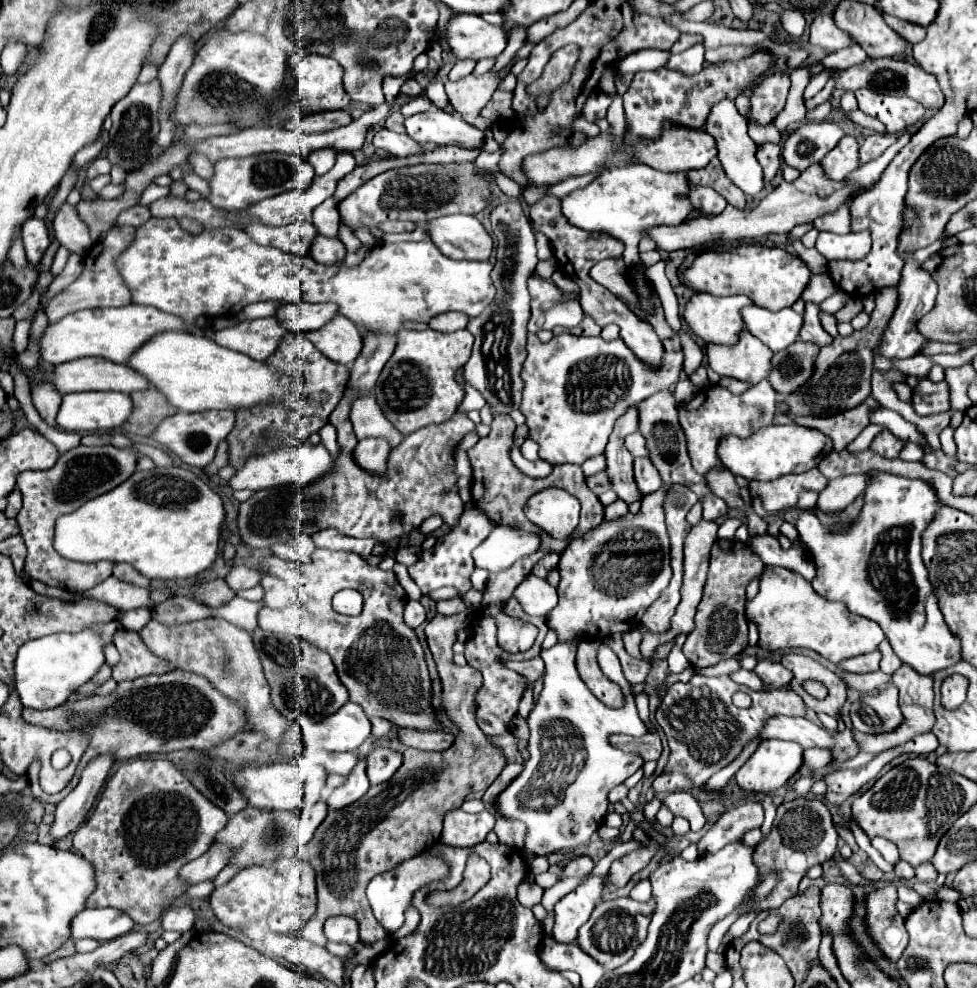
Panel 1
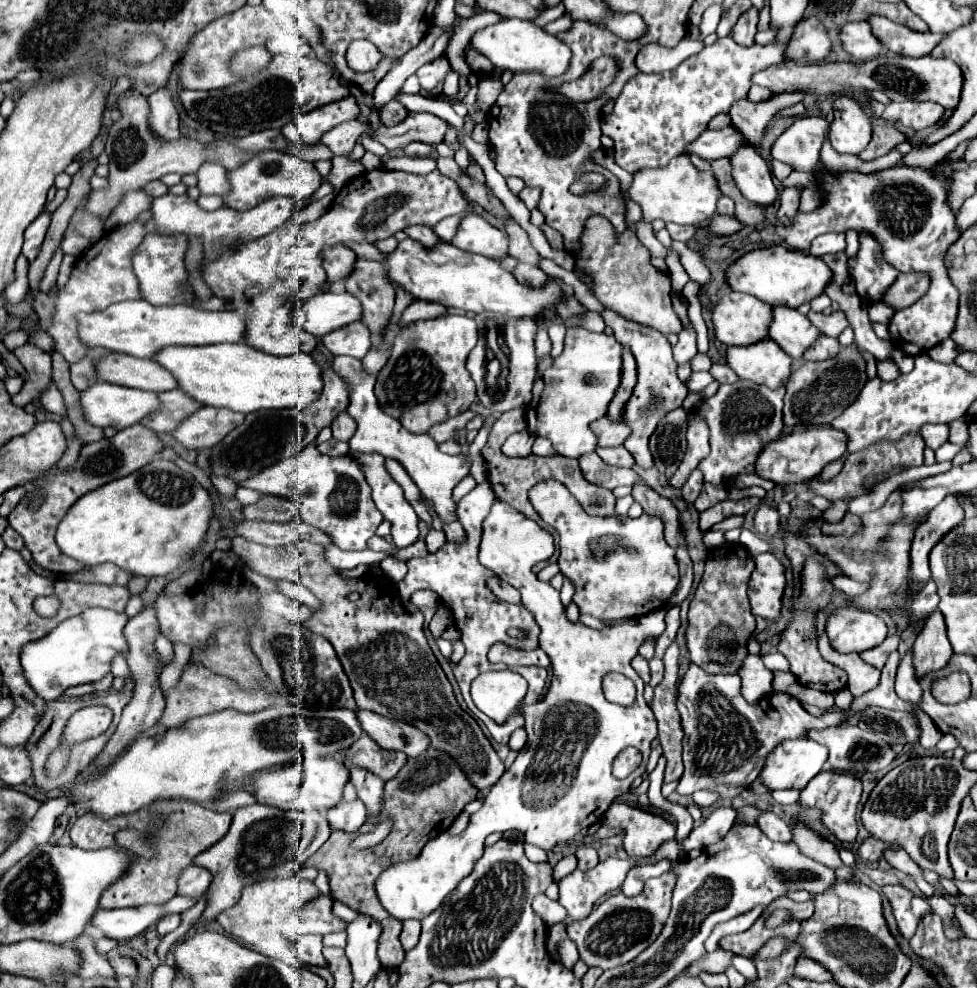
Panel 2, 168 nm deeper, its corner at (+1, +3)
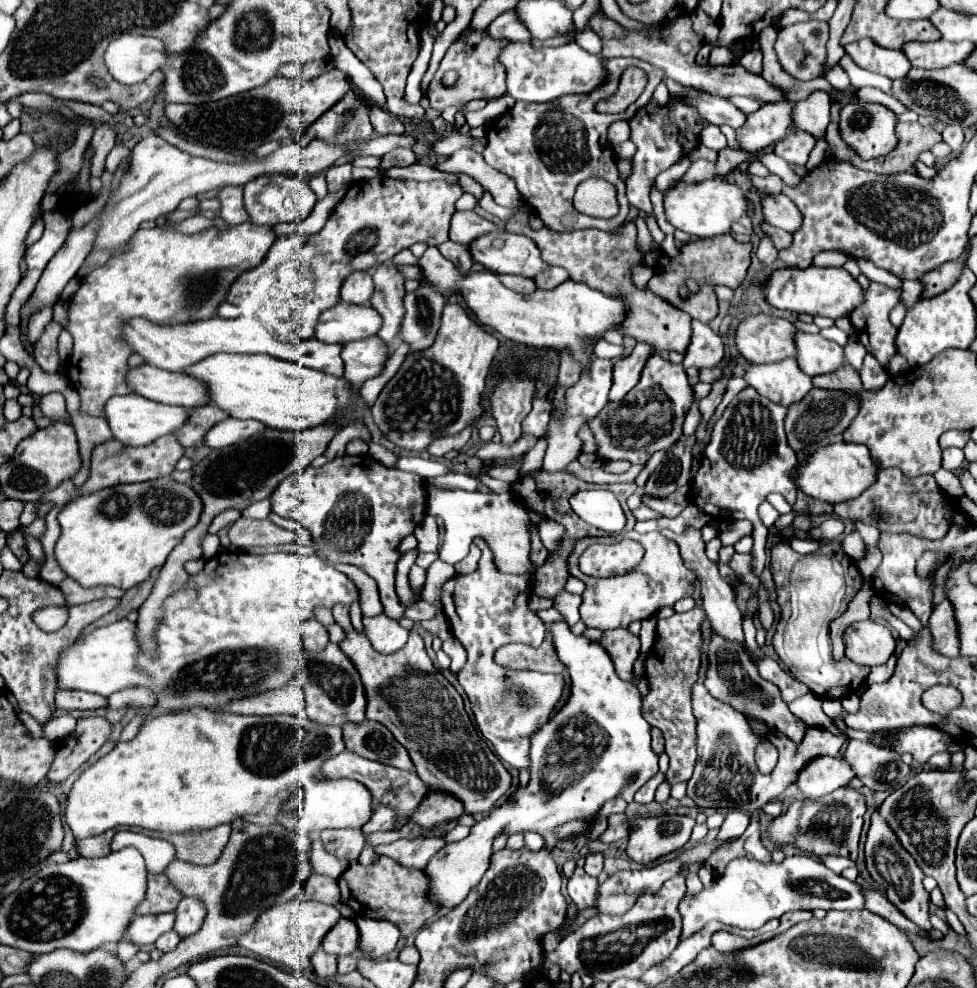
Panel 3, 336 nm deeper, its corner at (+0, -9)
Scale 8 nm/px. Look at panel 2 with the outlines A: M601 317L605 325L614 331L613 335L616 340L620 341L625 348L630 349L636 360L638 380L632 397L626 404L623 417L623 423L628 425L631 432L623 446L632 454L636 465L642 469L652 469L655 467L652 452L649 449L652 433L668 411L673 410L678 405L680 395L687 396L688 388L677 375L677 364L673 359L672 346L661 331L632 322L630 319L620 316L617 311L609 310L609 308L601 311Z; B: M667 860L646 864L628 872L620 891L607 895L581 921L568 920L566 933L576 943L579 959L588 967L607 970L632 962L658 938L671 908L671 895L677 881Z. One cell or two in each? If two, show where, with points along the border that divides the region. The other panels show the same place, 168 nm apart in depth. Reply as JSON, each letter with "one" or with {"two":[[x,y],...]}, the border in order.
{"A":"one","B":{"two":[[669,870],[652,877],[638,894],[626,895],[619,891]]}}

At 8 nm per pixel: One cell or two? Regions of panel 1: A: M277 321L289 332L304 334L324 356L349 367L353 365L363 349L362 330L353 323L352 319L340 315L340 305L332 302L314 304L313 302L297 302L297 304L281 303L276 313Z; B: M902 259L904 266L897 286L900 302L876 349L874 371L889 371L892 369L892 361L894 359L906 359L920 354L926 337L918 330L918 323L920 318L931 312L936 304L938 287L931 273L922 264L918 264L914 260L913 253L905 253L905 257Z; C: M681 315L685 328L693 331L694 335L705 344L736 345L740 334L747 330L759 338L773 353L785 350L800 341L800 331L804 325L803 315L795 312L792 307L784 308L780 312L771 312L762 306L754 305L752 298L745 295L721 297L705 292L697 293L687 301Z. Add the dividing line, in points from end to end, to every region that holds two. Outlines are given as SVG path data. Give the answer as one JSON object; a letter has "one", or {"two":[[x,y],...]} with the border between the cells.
{"A":{"two":[[339,315],[322,328],[313,329],[306,335]]},"B":"one","C":{"two":[[753,305],[747,305],[740,312],[746,329]]}}

